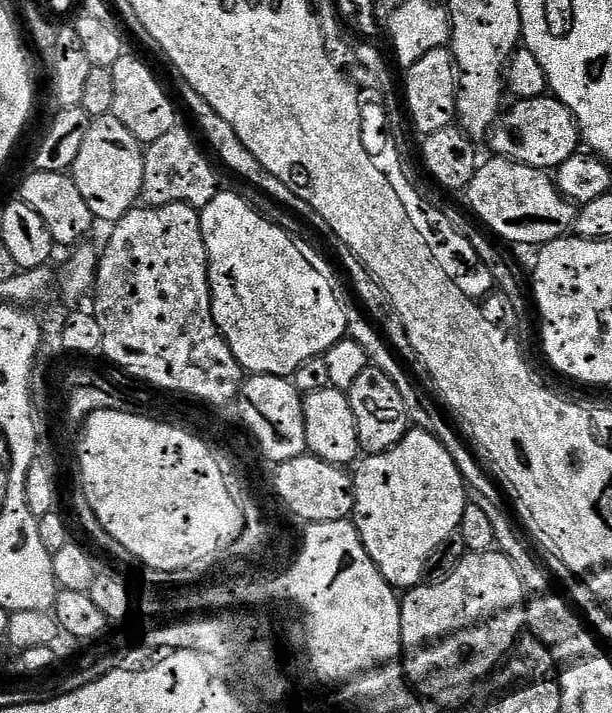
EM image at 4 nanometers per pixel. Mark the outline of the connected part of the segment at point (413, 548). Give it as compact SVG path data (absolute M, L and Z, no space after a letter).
M409 430L390 450L365 455L355 465L352 485L354 506L350 519L362 538L362 546L366 546L366 554L370 554L374 566L378 566L382 578L386 578L391 588L407 590L417 587L425 579L424 571L432 555L451 536L453 539L457 535L462 510L470 503L465 476L459 472L443 439L433 431Z

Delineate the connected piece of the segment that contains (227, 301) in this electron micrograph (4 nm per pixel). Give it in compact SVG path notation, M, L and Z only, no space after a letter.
M217 191L215 198L206 207L199 209L199 213L200 229L202 230L202 238L206 242L206 254L208 255L208 281L210 282L210 290L212 291L214 322L218 326L220 333L223 334L225 342L230 346L234 358L239 362L241 369L245 373L258 376L295 377L295 372L303 364L310 363L315 356L316 359L323 357L324 353L330 350L330 346L334 346L338 341L348 336L346 310L342 310L342 302L340 301L341 293L339 291L336 292L335 286L332 285L332 272L328 269L327 262L314 249L300 249L292 241L290 233L283 232L278 225L271 224L262 213L255 212L236 192Z

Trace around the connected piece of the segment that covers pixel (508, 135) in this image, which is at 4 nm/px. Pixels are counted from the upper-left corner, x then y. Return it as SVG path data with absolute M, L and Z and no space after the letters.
M551 94L530 98L517 99L512 109L505 111L496 121L490 133L492 152L497 157L525 164L528 167L543 170L555 170L566 158L570 158L581 147L580 128L570 114L570 110Z

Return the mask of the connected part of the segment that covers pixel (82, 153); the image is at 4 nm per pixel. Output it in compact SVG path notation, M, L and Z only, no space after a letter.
M109 114L93 119L78 151L77 160L71 166L70 175L78 190L82 190L86 206L95 209L99 204L104 204L104 208L95 209L97 221L115 222L131 208L137 207L144 177L144 153L140 141L115 116Z

